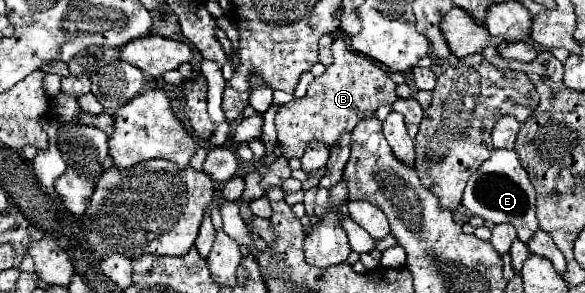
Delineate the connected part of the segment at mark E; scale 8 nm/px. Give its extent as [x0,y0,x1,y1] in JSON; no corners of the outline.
[461,149,539,243]

